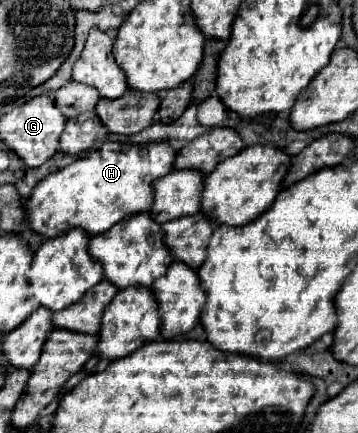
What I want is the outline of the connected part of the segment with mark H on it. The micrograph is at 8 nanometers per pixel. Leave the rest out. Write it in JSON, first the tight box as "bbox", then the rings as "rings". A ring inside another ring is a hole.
{"bbox":[24,142,176,238],"rings":[[[104,142],[98,150],[54,174],[48,174],[32,188],[24,206],[26,222],[32,232],[44,238],[56,238],[72,228],[80,228],[88,236],[102,234],[116,222],[150,210],[154,196],[150,184],[174,170],[174,156],[176,152],[168,142],[142,148]]]}

